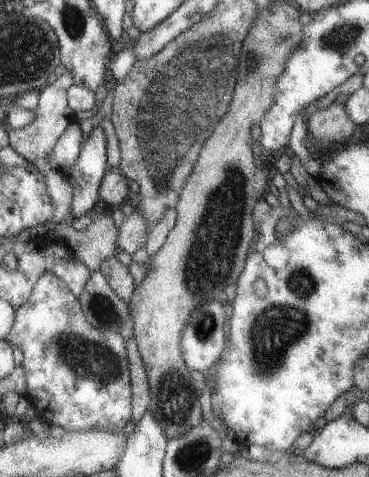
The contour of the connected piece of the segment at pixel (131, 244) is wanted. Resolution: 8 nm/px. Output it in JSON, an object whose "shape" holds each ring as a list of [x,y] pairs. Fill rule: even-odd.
{"shape":[[[136,206],[133,213],[124,218],[123,224],[119,227],[117,234],[119,251],[132,254],[139,249],[146,248],[149,231],[149,224],[144,220],[144,217],[141,217],[138,206]]]}

